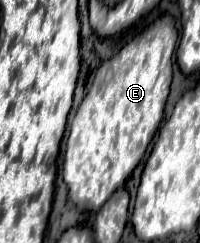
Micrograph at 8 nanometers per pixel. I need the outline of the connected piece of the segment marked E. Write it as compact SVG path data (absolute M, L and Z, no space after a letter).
M170 16L158 18L154 24L150 24L142 34L138 34L134 40L130 40L114 58L102 62L102 66L96 72L94 84L86 98L82 100L76 118L72 122L72 130L66 144L64 154L64 182L68 186L68 200L78 208L86 212L98 212L102 204L120 188L126 184L134 168L140 164L142 156L146 154L160 122L164 116L164 104L170 94L170 82L172 82L172 54L174 54L174 32L178 42L178 30L174 26L174 20Z

